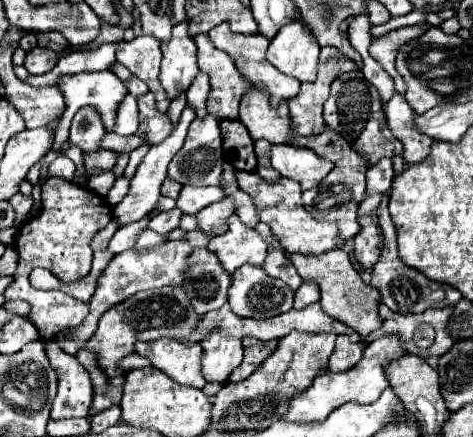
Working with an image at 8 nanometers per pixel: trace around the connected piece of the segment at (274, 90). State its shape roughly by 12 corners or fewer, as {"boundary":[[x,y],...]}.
{"boundary":[[228,23],[210,39],[234,55],[242,75],[268,91],[270,105],[300,91],[296,77],[284,75],[266,59],[264,35],[232,33]]}

